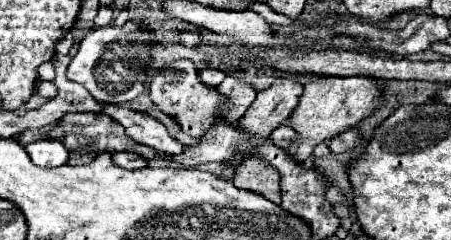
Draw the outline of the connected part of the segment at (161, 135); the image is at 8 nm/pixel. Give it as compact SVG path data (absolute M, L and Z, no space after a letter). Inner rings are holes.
M102 105L102 113L122 123L126 135L132 137L136 143L150 145L152 149L158 149L166 155L178 155L184 151L184 145L170 137L166 127L160 121L152 119L148 113L138 113L124 105Z

